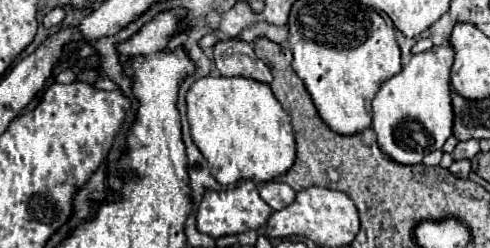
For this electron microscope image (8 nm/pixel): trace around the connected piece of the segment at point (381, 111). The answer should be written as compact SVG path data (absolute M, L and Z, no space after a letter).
M446 38L442 46L432 46L428 52L420 52L412 56L412 60L402 66L402 70L386 80L376 94L372 102L372 128L376 130L378 144L380 148L396 162L400 164L420 164L422 158L434 150L442 150L444 142L452 136L452 126L454 126L454 110L452 110L452 96L450 96L450 68L454 64L454 48L450 40Z

